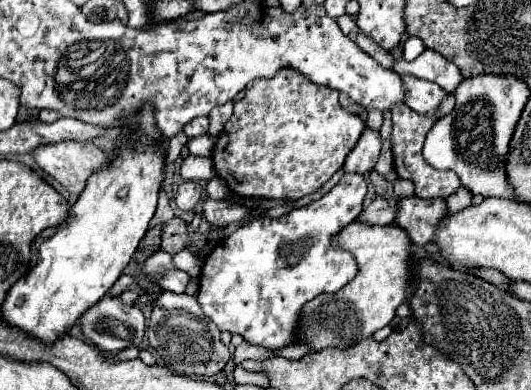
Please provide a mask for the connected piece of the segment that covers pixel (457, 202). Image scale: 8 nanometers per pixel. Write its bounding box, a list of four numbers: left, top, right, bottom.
[447,187,471,215]

